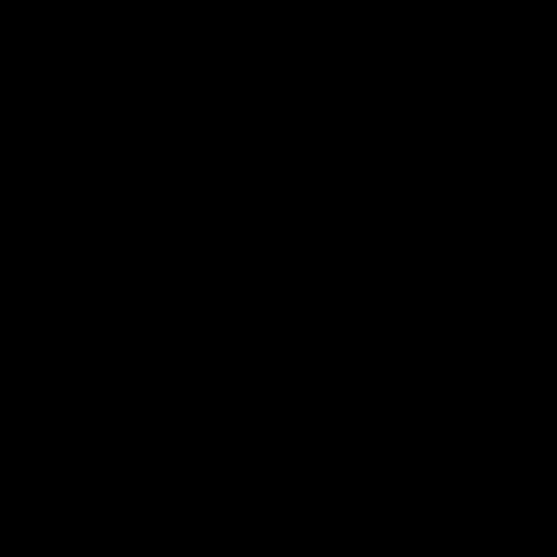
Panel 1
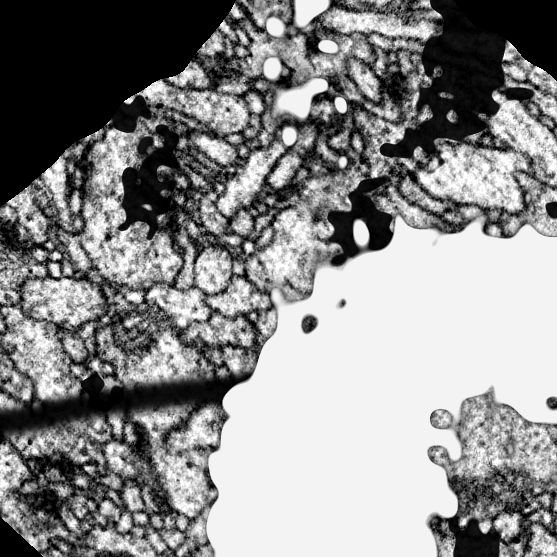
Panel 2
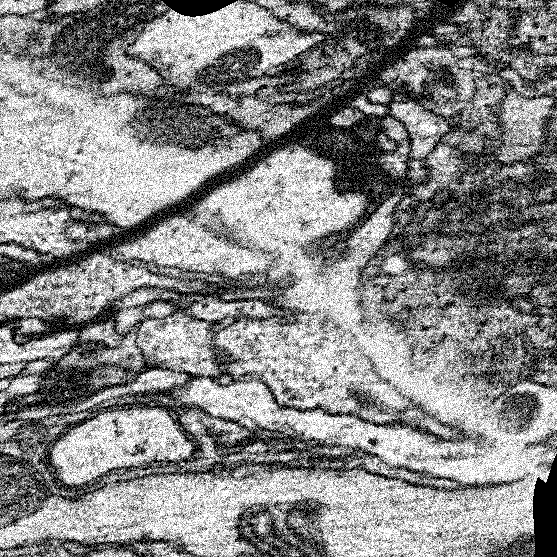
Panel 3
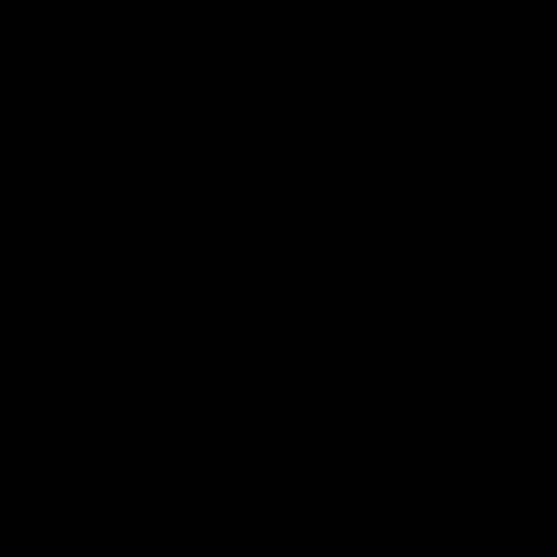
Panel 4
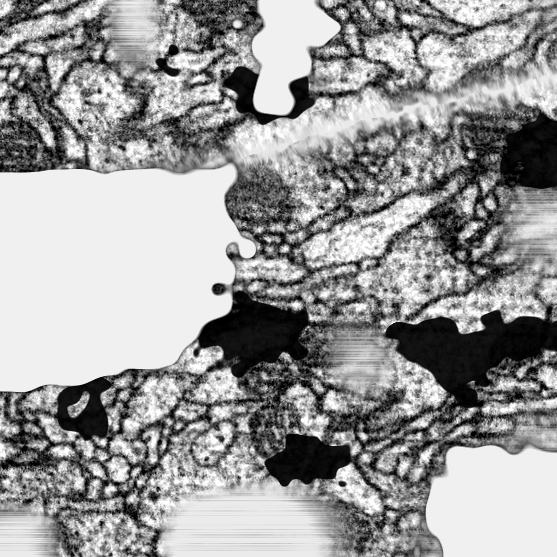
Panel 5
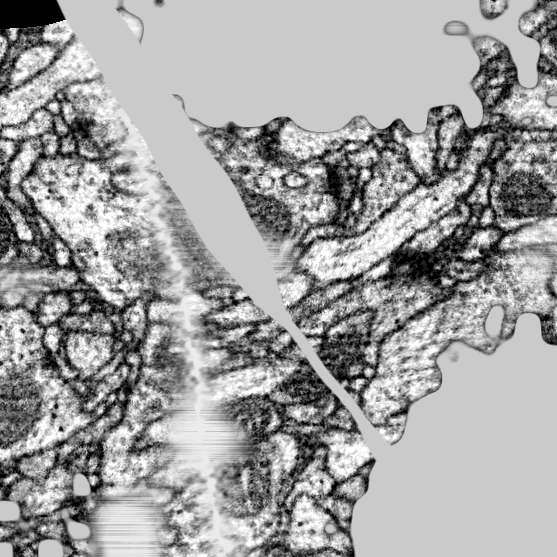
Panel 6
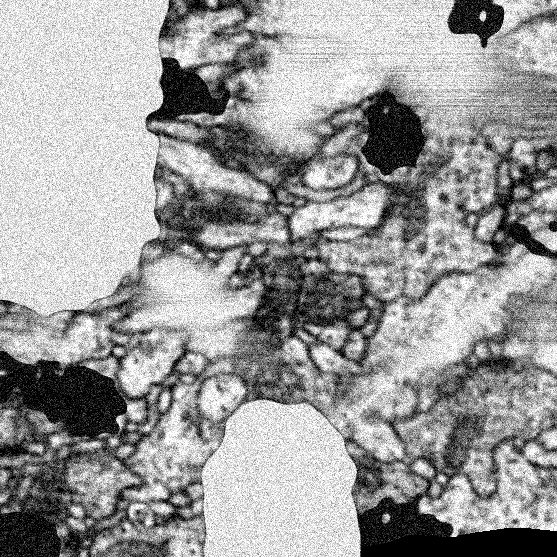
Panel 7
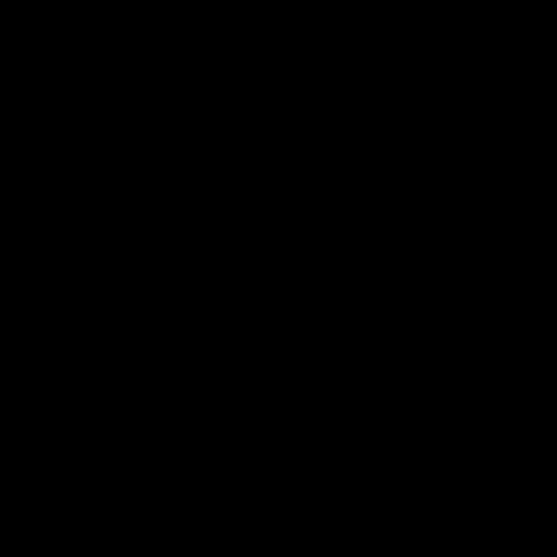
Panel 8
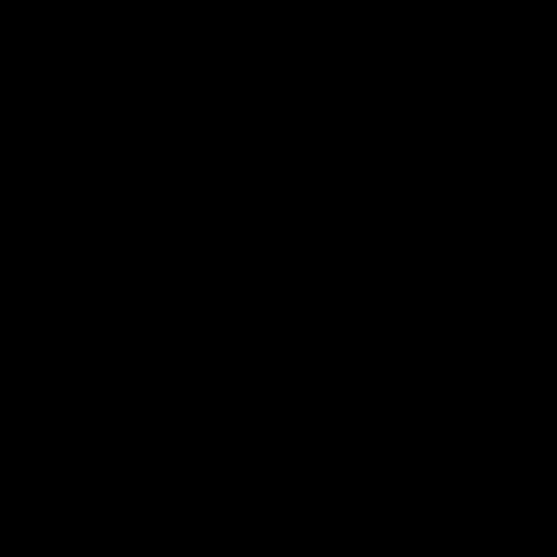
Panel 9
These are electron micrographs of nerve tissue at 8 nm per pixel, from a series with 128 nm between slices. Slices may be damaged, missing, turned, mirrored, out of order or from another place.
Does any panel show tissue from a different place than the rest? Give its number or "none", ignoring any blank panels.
3

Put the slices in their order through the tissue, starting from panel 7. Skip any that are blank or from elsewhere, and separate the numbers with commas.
7, 5, 6, 2

